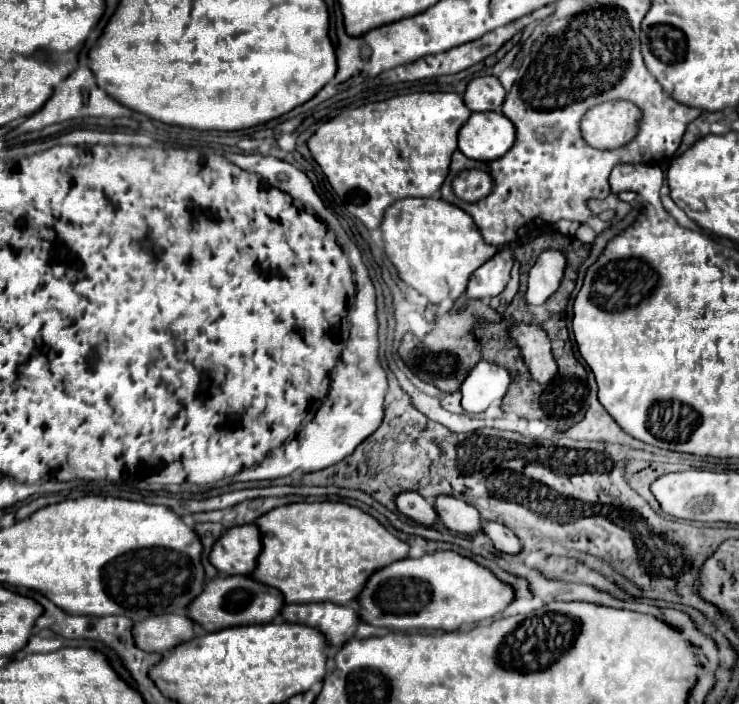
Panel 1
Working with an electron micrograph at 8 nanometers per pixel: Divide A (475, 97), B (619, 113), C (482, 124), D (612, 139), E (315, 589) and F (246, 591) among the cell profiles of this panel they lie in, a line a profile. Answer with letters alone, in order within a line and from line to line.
A
B D
C
E
F

